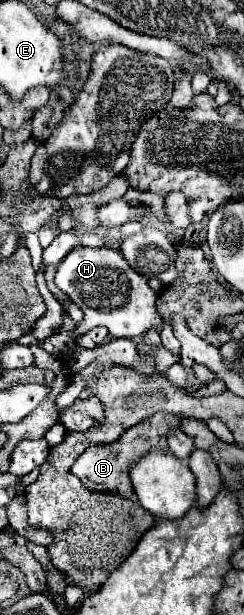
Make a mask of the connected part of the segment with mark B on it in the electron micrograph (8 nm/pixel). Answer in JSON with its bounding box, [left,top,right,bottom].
[72,412,182,498]

